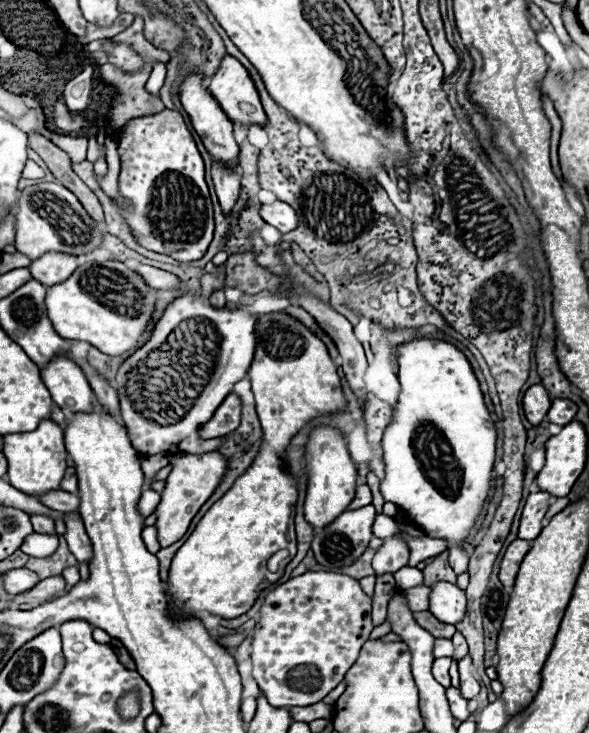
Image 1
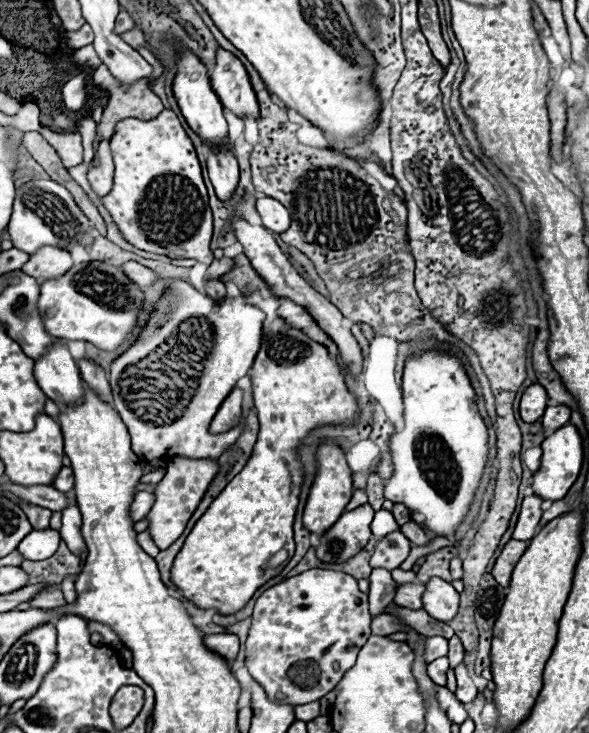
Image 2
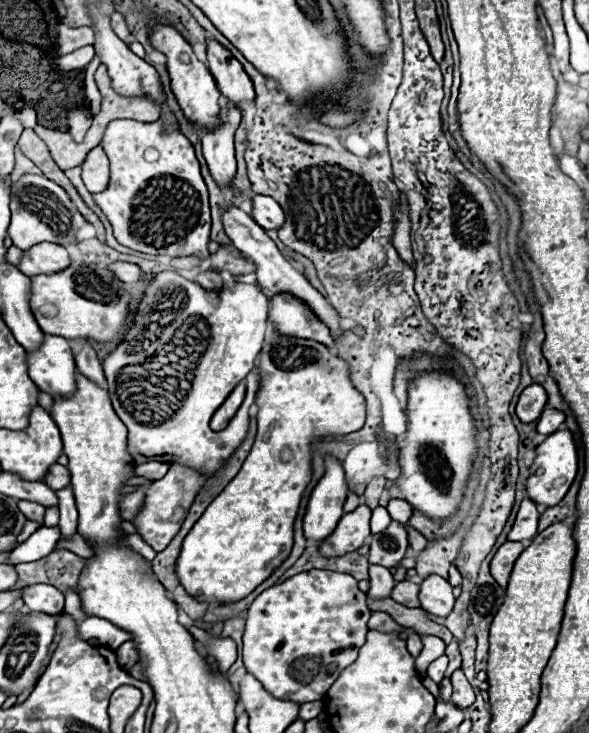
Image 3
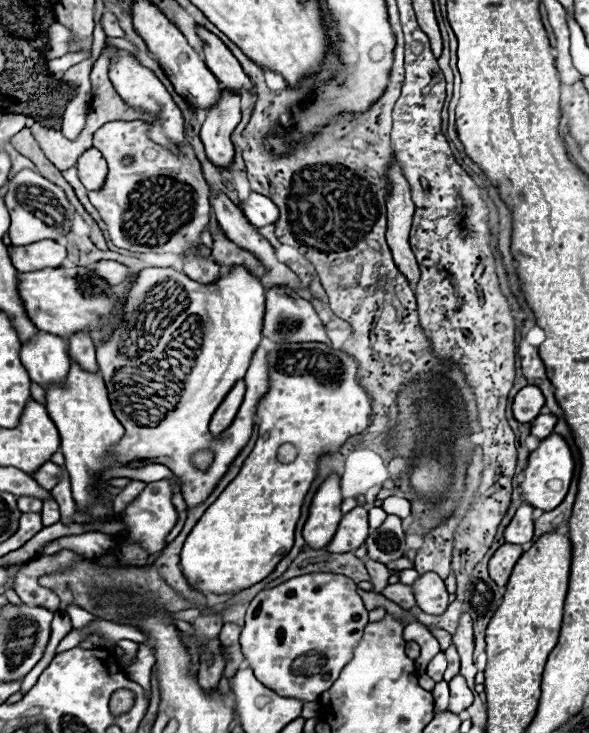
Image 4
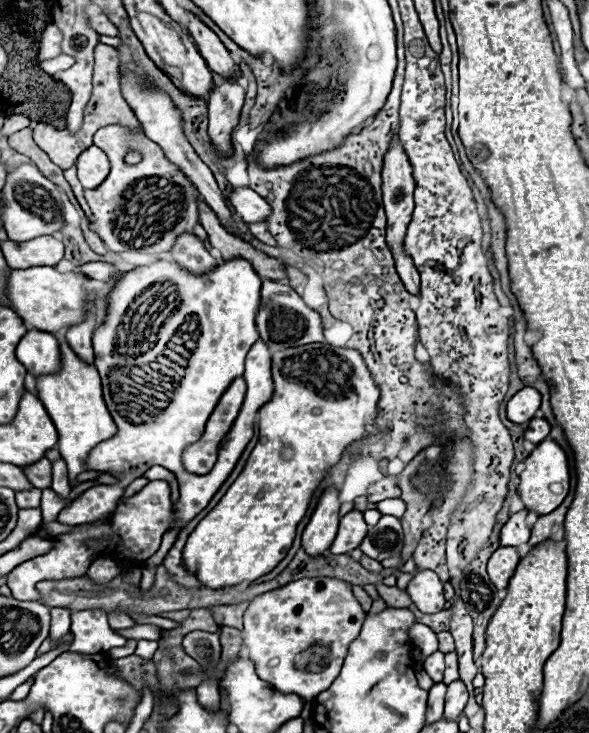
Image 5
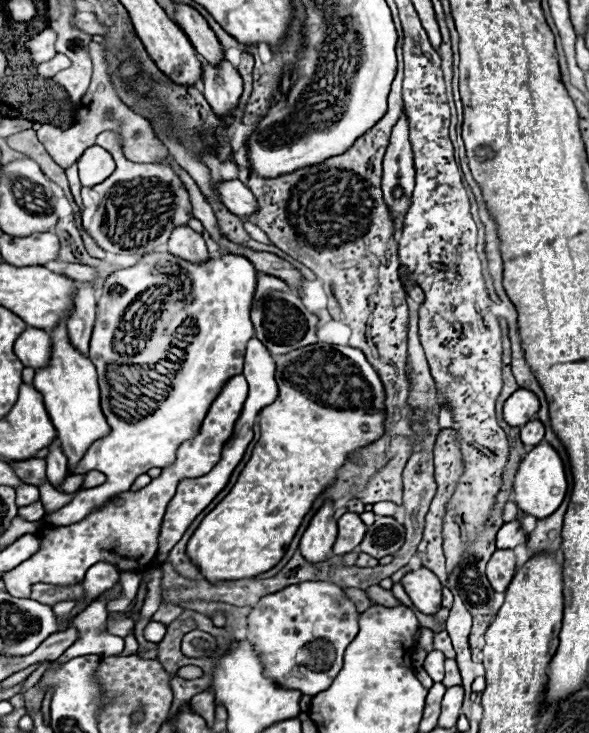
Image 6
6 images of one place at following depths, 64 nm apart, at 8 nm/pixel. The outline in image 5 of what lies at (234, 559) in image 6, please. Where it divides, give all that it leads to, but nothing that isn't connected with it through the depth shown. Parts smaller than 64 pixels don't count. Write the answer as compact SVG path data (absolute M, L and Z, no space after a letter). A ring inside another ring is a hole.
M306 344L306 346L300 346L300 348L284 348L280 352L272 352L272 378L274 378L274 396L270 402L266 402L260 410L258 410L258 428L260 428L260 436L258 436L258 444L256 448L252 450L244 470L240 472L240 476L236 478L236 482L228 488L228 492L222 496L222 500L200 520L200 524L196 526L196 530L190 534L186 546L184 546L184 564L186 568L200 580L200 584L208 586L208 588L226 588L226 586L236 586L236 584L242 584L244 580L252 582L264 574L268 574L272 568L276 568L276 564L286 556L284 550L288 550L292 546L292 540L294 540L294 534L296 534L296 526L300 524L300 520L304 518L306 510L308 510L308 504L310 504L310 498L314 494L314 490L318 488L318 484L326 478L324 474L336 464L340 462L342 458L342 452L354 444L356 440L364 440L366 436L366 426L368 424L374 424L376 422L376 416L378 416L378 400L380 400L380 388L376 386L366 362L362 360L360 352L358 350L350 350L350 348L336 348L336 346L330 346L330 344ZM288 446L294 450L294 456L290 460L284 460L282 458L282 448Z

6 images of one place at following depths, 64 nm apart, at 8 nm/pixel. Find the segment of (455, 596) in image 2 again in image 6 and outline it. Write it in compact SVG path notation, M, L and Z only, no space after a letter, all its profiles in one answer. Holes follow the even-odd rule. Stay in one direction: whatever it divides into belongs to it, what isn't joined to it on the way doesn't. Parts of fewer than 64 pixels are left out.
M424 566L418 570L410 570L400 582L416 610L420 610L422 614L436 614L440 610L442 584L432 570Z

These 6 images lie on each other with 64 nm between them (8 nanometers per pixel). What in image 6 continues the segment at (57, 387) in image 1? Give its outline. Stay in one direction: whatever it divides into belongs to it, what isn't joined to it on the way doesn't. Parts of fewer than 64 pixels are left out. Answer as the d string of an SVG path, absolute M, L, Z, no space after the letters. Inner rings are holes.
M26 328L16 338L14 352L24 366L42 368L50 360L50 334L40 328Z

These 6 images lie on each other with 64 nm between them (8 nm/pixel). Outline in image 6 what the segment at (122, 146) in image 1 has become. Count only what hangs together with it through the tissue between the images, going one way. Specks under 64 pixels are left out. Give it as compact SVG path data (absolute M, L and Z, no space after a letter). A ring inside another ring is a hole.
M102 132L96 138L104 150L108 150L116 162L116 170L104 182L82 188L82 214L88 218L90 226L84 230L94 238L94 242L106 252L152 252L168 242L168 236L176 224L188 224L192 216L192 206L188 192L184 190L180 178L170 166L164 164L136 164L122 156L120 140L114 132Z

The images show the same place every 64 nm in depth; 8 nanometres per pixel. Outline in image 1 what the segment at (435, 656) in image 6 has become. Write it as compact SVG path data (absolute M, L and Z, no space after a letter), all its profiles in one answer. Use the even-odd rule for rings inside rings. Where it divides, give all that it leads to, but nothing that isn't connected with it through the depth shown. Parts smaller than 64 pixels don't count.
M436 658L432 664L432 676L436 678L436 682L440 682L444 688L450 686L450 676L448 676L448 668L452 664L452 658Z

